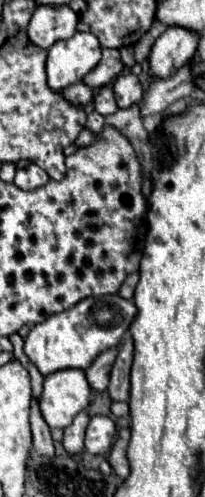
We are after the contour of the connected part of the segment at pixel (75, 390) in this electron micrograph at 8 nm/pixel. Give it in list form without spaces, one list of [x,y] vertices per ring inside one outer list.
[[[62,369],[44,379],[40,409],[44,421],[54,427],[68,427],[76,413],[88,407],[92,389],[80,369]]]

